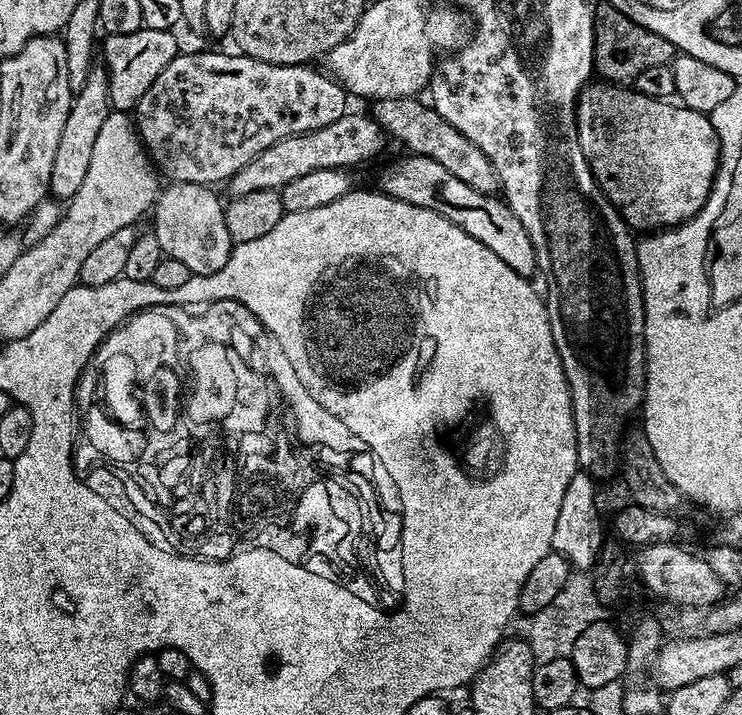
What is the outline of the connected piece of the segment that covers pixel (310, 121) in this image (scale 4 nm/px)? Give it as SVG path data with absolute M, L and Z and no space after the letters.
M228 52L177 54L136 103L134 121L140 141L165 181L223 185L235 172L242 170L246 162L274 146L274 142L282 142L310 130L322 130L322 126L338 122L338 118L349 111L350 97L344 87L319 67L316 69L316 66L307 64L278 66L243 54L235 55Z

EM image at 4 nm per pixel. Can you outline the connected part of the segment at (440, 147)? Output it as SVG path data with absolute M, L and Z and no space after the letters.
M403 96L401 100L377 100L371 105L370 115L380 123L380 127L391 139L393 136L398 143L405 144L411 155L434 158L434 162L439 162L445 170L450 170L450 174L466 182L466 186L479 192L495 193L500 187L500 180L490 158L486 158L486 154L482 154L482 150L478 150L478 146L474 146L474 142L470 142L466 134L454 130L454 126L450 126L450 122L446 122L446 118L442 118L436 108L425 101L424 105L422 101L423 99L415 96Z

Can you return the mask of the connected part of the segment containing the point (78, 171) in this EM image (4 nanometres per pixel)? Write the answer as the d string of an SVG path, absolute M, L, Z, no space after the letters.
M93 66L82 90L73 95L70 114L66 114L66 126L62 129L62 138L58 142L58 151L54 157L54 167L50 169L48 191L57 201L67 202L81 189L89 172L94 142L97 141L102 122L106 121L109 111L108 73L103 67Z

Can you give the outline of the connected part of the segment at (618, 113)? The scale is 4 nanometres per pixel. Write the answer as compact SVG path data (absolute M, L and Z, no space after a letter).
M592 82L585 87L580 94L580 99L576 102L576 133L582 148L582 154L588 159L588 166L594 178L600 183L600 189L608 197L609 202L620 211L620 217L624 219L629 229L663 230L671 228L681 224L683 220L689 220L691 216L698 214L698 210L702 210L702 206L712 189L711 181L716 177L716 171L720 165L720 143L716 137L711 119L705 113L695 112L676 102L646 98L642 93L628 86L617 86L611 82Z

